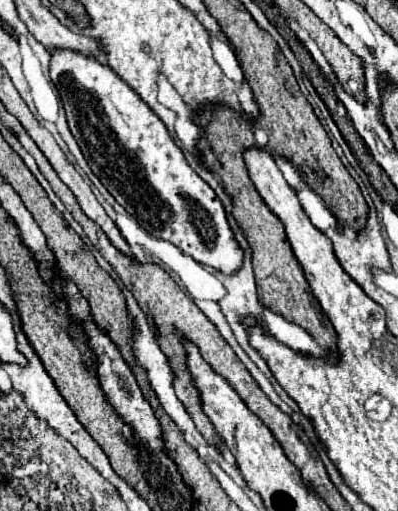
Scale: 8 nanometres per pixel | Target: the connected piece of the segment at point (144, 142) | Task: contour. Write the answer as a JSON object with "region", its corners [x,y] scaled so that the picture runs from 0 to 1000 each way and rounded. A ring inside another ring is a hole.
{"region":[[[128,98],[123,149],[158,196],[178,262],[188,266],[224,329],[284,380],[284,387],[334,427],[344,427],[344,434],[374,458],[435,474],[490,513],[545,524],[560,536],[595,532],[611,513],[611,489],[585,466],[550,387],[520,364],[520,356],[510,356],[470,321],[460,297],[430,270],[415,243],[394,231],[394,223],[384,223],[384,215],[374,215],[374,207],[334,180],[334,172],[314,157],[304,157],[269,125],[254,125],[244,114],[204,106],[193,98]]]}

